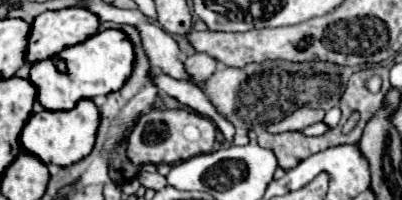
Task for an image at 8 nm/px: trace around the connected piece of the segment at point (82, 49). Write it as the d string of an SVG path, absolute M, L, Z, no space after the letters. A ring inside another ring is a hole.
M105 29L95 33L83 43L63 49L57 57L33 65L29 81L37 87L37 101L45 109L65 111L73 109L81 99L93 99L97 95L109 95L113 91L119 91L133 73L133 63L135 63L135 51L131 39L119 29ZM55 59L67 61L69 73L59 73L55 69Z

